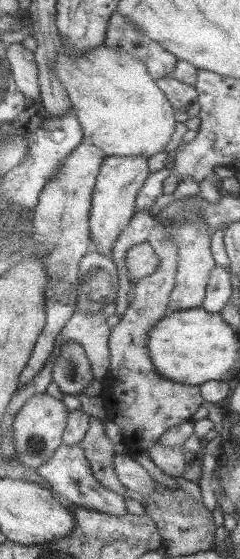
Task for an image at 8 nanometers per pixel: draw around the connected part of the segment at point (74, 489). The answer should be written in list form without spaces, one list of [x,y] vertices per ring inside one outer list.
[[[80,442],[74,445],[60,444],[60,447],[56,448],[52,457],[36,468],[37,472],[47,481],[47,485],[49,485],[50,488],[54,489],[56,493],[60,493],[60,495],[66,497],[68,501],[71,501],[75,505],[110,515],[124,515],[128,512],[124,497],[119,493],[108,491],[108,489],[104,488],[103,485],[94,478],[90,464],[88,460],[86,460],[82,448],[83,446]]]

